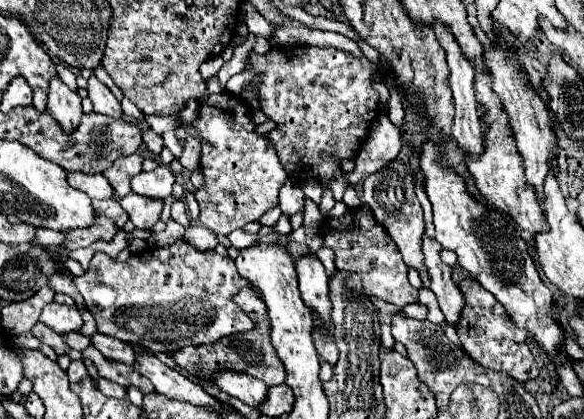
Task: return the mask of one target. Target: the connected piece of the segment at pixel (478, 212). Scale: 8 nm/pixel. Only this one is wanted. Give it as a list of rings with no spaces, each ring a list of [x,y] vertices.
[[[426,143],[422,153],[422,171],[426,175],[426,193],[434,209],[436,241],[442,249],[458,255],[458,265],[466,269],[486,291],[490,291],[506,309],[516,327],[526,329],[544,349],[552,363],[560,365],[560,351],[564,349],[564,331],[556,319],[550,317],[554,299],[550,289],[540,281],[528,245],[518,235],[508,215],[488,209],[466,193],[464,179],[438,163],[438,143]]]

